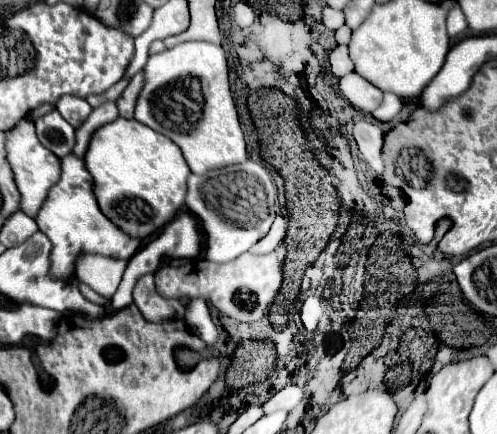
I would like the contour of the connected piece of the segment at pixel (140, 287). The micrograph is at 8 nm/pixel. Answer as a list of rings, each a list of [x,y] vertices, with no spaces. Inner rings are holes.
[[[154,274],[142,275],[134,285],[134,305],[148,321],[164,323],[170,319],[184,319],[184,307],[178,299],[164,299],[156,293]]]

